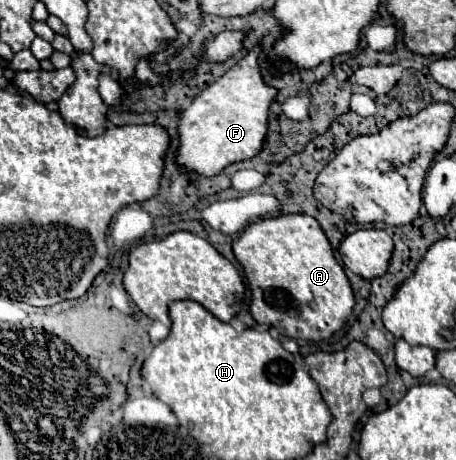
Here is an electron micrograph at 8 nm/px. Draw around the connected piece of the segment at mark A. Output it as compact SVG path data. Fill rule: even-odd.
M285 214L285 216L255 220L233 242L233 254L237 262L243 266L245 278L251 288L251 304L249 304L251 316L259 324L273 326L289 338L295 340L303 338L315 342L325 340L345 324L355 306L351 284L343 268L337 264L331 244L323 234L319 222L309 214Z

